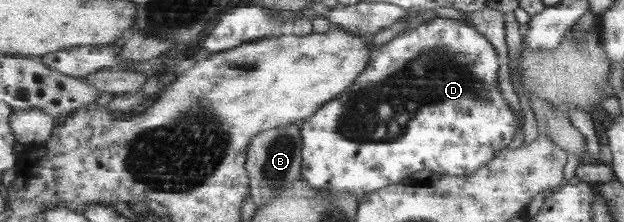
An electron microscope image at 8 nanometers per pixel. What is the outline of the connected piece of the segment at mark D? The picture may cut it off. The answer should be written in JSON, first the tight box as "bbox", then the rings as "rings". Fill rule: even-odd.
{"bbox":[300,18,522,203],"rings":[[[433,18],[424,22],[419,28],[411,30],[403,36],[397,36],[383,48],[373,49],[369,66],[356,80],[348,91],[339,95],[338,99],[326,102],[311,118],[300,124],[303,137],[304,150],[302,153],[302,180],[306,180],[315,190],[323,190],[335,196],[341,196],[344,192],[353,192],[361,203],[365,196],[373,194],[381,188],[409,181],[409,176],[419,170],[433,170],[441,176],[471,176],[480,168],[495,160],[499,152],[505,151],[513,142],[517,128],[522,126],[519,116],[507,100],[503,98],[503,92],[499,88],[499,54],[495,46],[475,26],[469,25],[465,20],[447,20],[445,18]]]}

